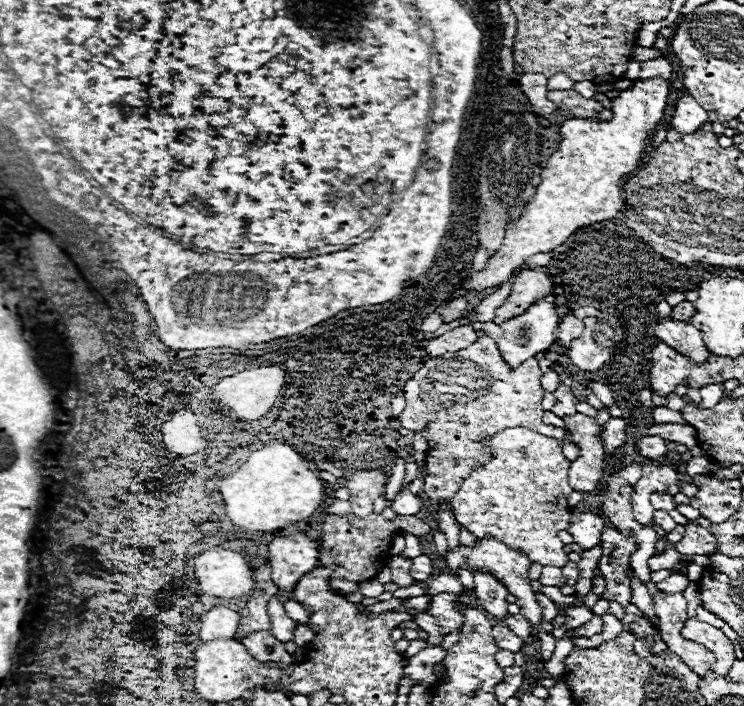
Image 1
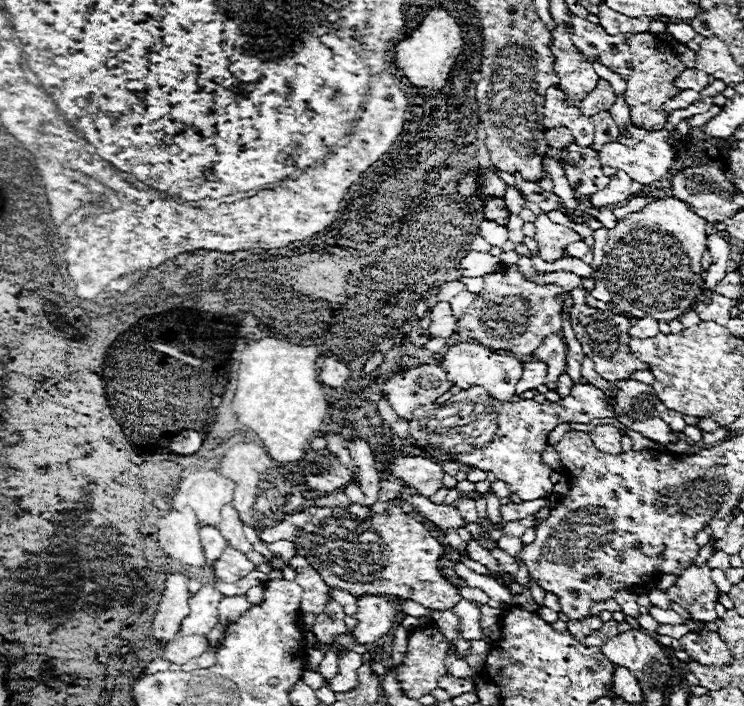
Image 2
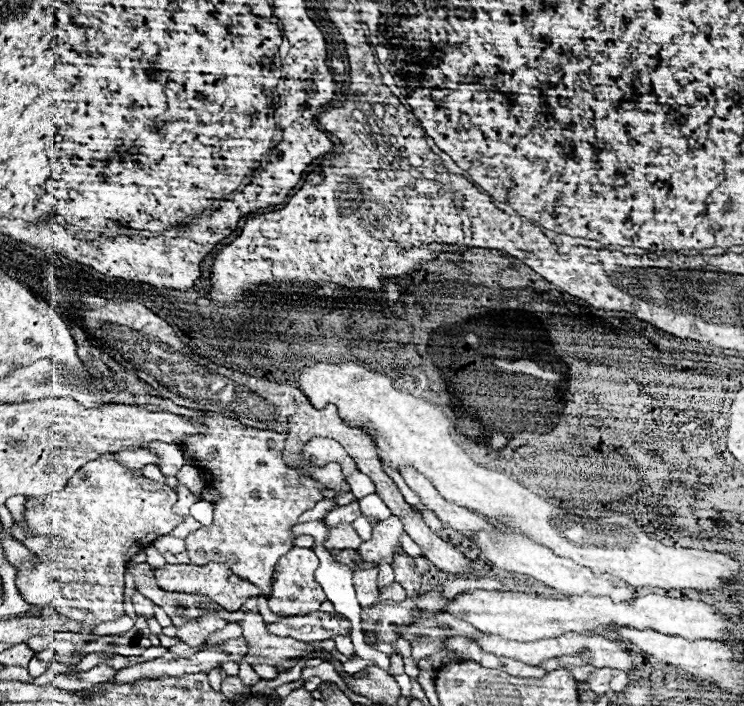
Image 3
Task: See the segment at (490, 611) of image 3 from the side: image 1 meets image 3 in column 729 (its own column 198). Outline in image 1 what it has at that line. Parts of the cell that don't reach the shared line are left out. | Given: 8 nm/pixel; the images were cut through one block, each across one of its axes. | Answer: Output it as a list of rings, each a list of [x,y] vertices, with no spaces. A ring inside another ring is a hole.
[[[214,606],[212,610],[204,612],[200,616],[200,640],[232,640],[236,638],[238,632],[238,622],[240,622],[240,614],[226,608],[226,606]]]

